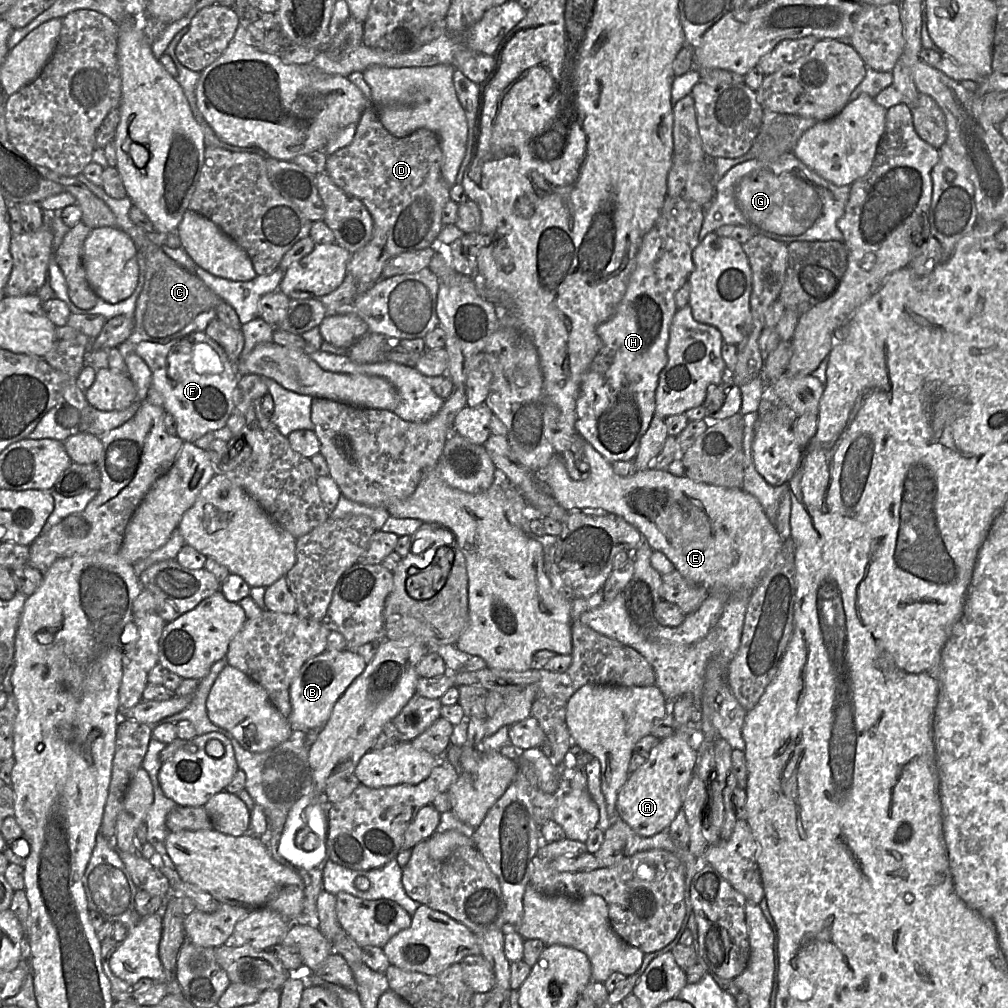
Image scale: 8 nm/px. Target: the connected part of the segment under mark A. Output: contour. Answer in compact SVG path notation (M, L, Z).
M676 733L661 739L644 764L629 774L618 794L616 808L619 817L638 835L653 836L668 829L682 808L683 794L698 762L695 743Z

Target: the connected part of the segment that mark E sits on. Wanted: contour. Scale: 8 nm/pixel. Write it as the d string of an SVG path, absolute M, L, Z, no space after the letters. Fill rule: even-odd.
M584 438L583 440L583 467L587 473L583 475L580 480L574 480L570 477L564 459L561 455L553 456L548 464L537 472L540 481L545 485L548 491L555 497L555 499L562 507L568 511L593 508L622 517L641 532L644 540L653 550L662 552L673 563L676 571L678 571L685 579L695 585L705 587L710 592L723 591L730 595L735 595L750 593L755 588L764 572L772 563L778 550L780 549L782 545L782 538L776 530L774 524L767 518L762 506L754 496L746 493L742 489L728 489L724 487L695 482L686 477L677 477L670 474L666 470L648 469L644 471L637 471L631 476L623 477L614 472L612 464L606 461L603 456L588 441L586 441Z

